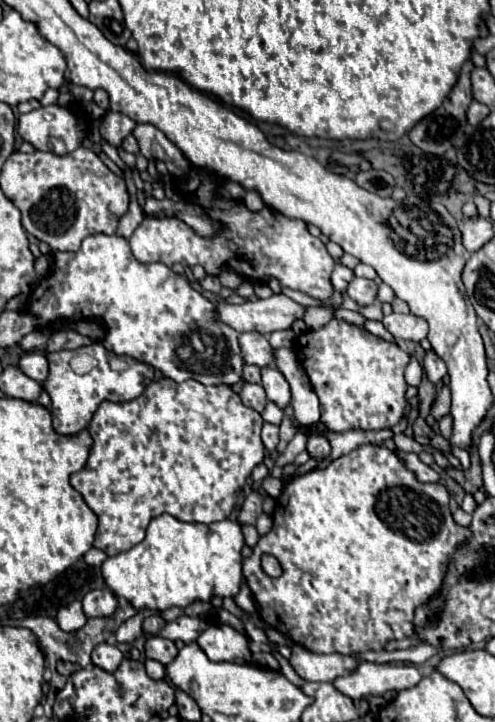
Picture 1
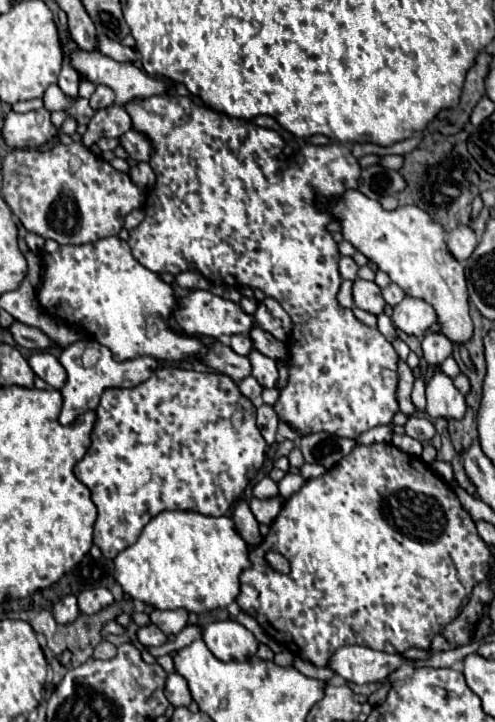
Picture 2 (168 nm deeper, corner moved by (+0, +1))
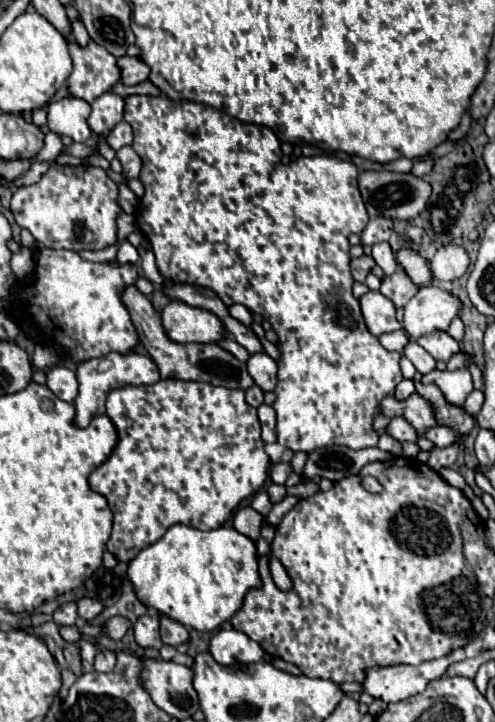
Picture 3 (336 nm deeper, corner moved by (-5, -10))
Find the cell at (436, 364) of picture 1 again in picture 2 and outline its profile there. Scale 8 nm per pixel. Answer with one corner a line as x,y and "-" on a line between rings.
425,333
423,339
423,359
429,365
441,365
451,355
451,341
441,333

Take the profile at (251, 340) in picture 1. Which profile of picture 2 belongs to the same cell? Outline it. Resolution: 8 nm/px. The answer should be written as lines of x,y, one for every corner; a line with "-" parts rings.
243,335
231,337
231,349
235,349
235,353
239,355
249,355
253,349
253,341
251,337
243,337

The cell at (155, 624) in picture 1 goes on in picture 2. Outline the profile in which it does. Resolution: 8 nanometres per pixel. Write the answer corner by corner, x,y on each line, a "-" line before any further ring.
155,609
151,615
151,623
155,627
159,627
165,635
177,635
185,625
187,625
187,619
189,619
189,613
185,609
175,609
175,611
159,611

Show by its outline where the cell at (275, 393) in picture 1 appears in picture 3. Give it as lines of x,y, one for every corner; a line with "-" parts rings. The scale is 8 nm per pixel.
256,352
250,354
250,358
246,360
248,366
248,374
252,376
252,380
264,390
270,392
276,388
276,360
272,360
266,352

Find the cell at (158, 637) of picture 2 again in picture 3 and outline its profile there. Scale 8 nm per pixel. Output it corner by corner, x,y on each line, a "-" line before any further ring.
140,616
134,622
134,636
142,648
160,648
160,632
158,632
158,616

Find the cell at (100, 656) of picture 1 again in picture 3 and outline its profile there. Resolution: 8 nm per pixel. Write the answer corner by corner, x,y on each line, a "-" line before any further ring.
98,652
96,660
94,660
94,668
98,672
110,672
116,666
116,654
114,652

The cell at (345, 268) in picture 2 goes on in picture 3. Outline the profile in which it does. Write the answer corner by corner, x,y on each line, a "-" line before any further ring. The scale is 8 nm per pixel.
362,254
360,258
354,258
354,260
352,260
352,276
354,276
354,280
364,282
366,274
368,274
374,266
376,266
376,262
374,262
374,258
372,258
372,256

